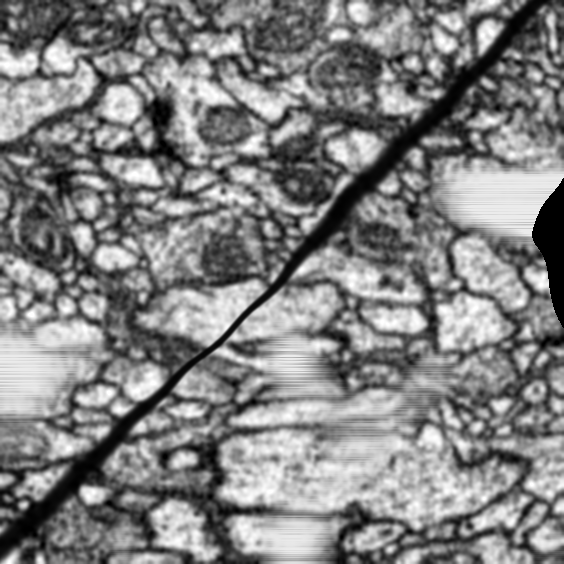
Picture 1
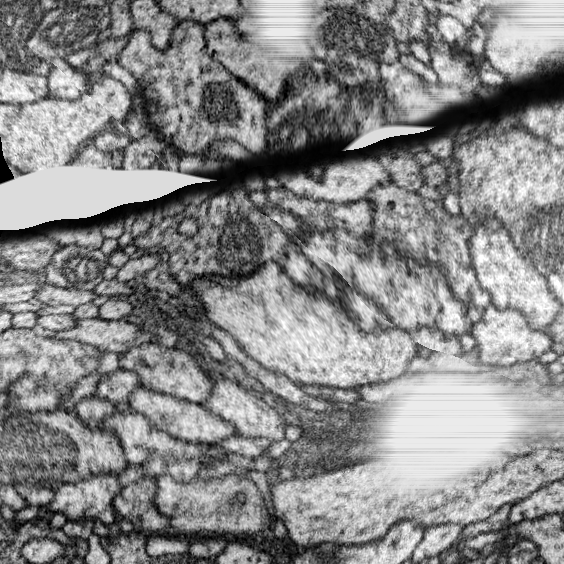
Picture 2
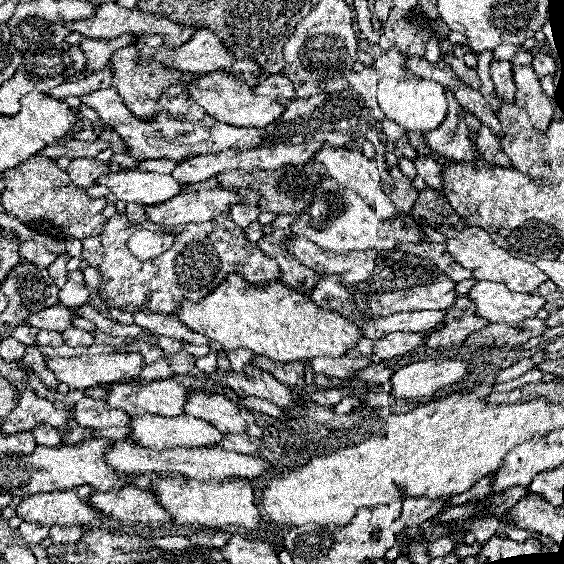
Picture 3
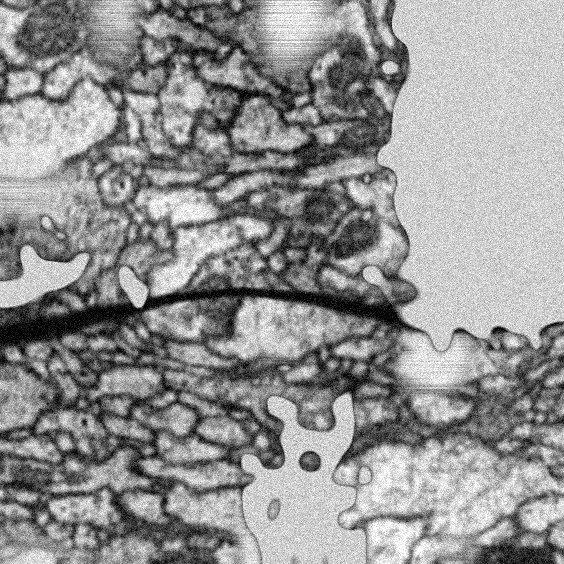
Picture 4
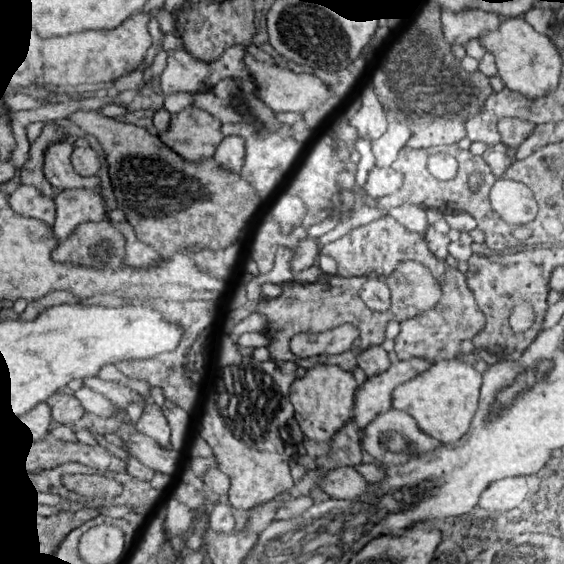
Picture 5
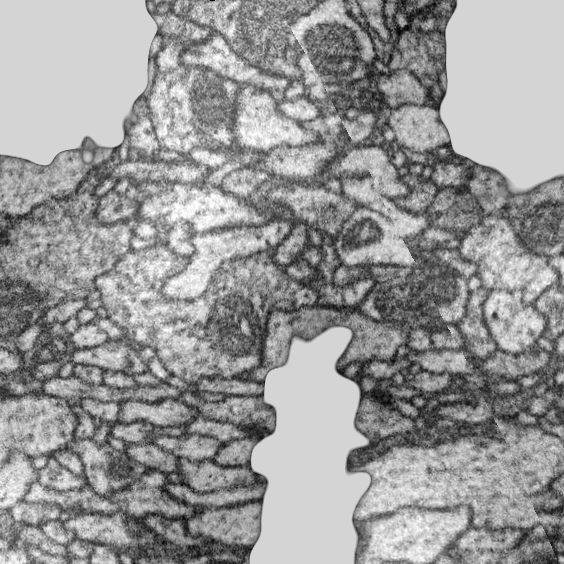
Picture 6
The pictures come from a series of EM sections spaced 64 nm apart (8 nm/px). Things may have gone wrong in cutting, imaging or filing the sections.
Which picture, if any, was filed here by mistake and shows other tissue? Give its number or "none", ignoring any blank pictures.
5

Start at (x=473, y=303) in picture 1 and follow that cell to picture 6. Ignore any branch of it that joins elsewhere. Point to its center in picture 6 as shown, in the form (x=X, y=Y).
(x=513, y=327)

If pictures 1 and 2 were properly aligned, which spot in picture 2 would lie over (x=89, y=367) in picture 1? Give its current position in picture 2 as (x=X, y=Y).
(x=96, y=357)

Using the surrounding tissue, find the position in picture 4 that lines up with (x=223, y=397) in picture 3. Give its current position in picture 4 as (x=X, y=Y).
(x=227, y=415)

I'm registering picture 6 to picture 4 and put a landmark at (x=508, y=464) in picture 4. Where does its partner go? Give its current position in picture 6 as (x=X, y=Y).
(x=522, y=443)

